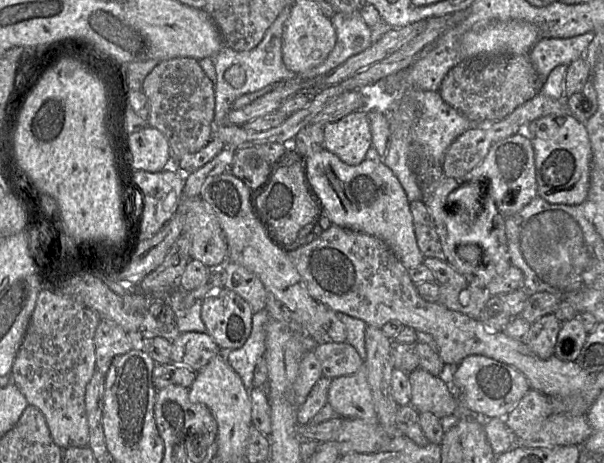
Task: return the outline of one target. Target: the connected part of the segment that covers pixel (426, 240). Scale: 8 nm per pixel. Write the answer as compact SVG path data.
M423 201L411 202L410 211L417 245L424 258L436 258L446 261L435 224L425 203Z

